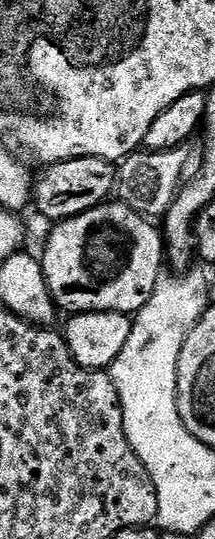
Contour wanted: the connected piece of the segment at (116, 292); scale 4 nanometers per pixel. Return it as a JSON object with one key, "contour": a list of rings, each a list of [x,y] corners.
{"contour":[[[113,199],[94,209],[83,211],[66,221],[58,221],[49,233],[49,242],[45,245],[45,254],[40,254],[41,270],[49,288],[49,294],[62,310],[69,309],[70,314],[111,311],[136,315],[151,299],[155,283],[163,275],[161,261],[166,260],[165,242],[160,228],[152,220],[127,208]]]}

